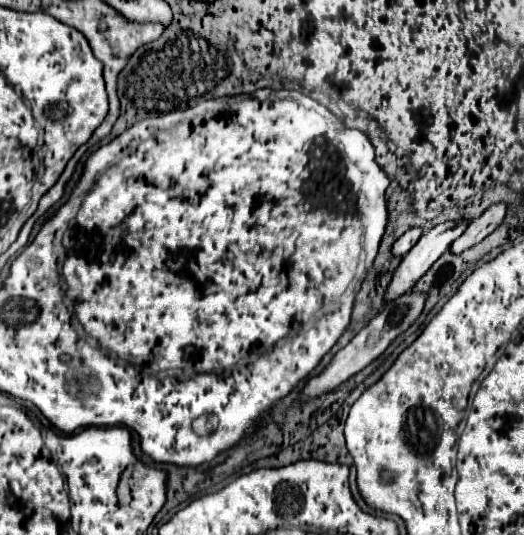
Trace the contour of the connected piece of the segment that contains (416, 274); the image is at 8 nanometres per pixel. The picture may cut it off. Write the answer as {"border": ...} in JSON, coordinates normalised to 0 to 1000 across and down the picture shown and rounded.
{"border":[[[851,413],[821,428],[802,443],[802,450],[771,477],[763,499],[752,510],[748,529],[740,533],[737,563],[748,563],[771,548],[771,540],[786,540],[790,529],[821,503],[821,495],[859,465],[863,450],[874,447],[897,413]]]}

